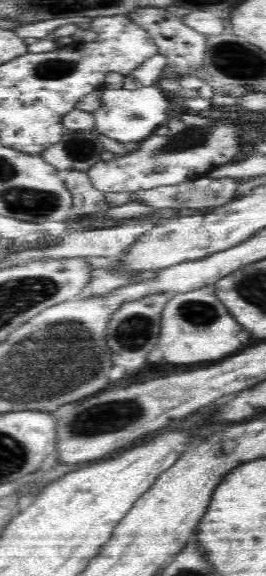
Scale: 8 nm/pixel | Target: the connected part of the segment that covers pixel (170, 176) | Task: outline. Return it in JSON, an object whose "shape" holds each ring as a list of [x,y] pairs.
{"shape":[[[181,115],[177,119],[169,119],[169,135],[167,137],[153,134],[141,141],[136,151],[125,155],[116,155],[111,161],[99,161],[88,173],[93,187],[105,193],[134,192],[140,189],[151,189],[161,185],[177,185],[187,181],[187,175],[203,175],[217,165],[229,163],[237,155],[241,145],[241,137],[237,125],[233,121],[213,121],[197,115]]]}

